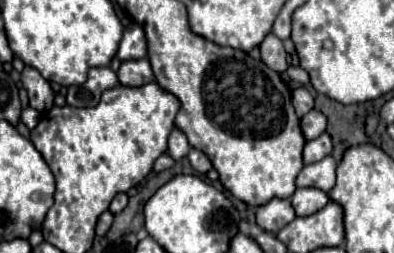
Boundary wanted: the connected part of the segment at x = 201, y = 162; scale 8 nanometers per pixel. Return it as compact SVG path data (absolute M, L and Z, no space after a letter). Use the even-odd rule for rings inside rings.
M191 149L189 151L189 161L191 161L191 167L197 169L199 173L207 173L213 167L209 157L203 151L199 151L199 149Z

